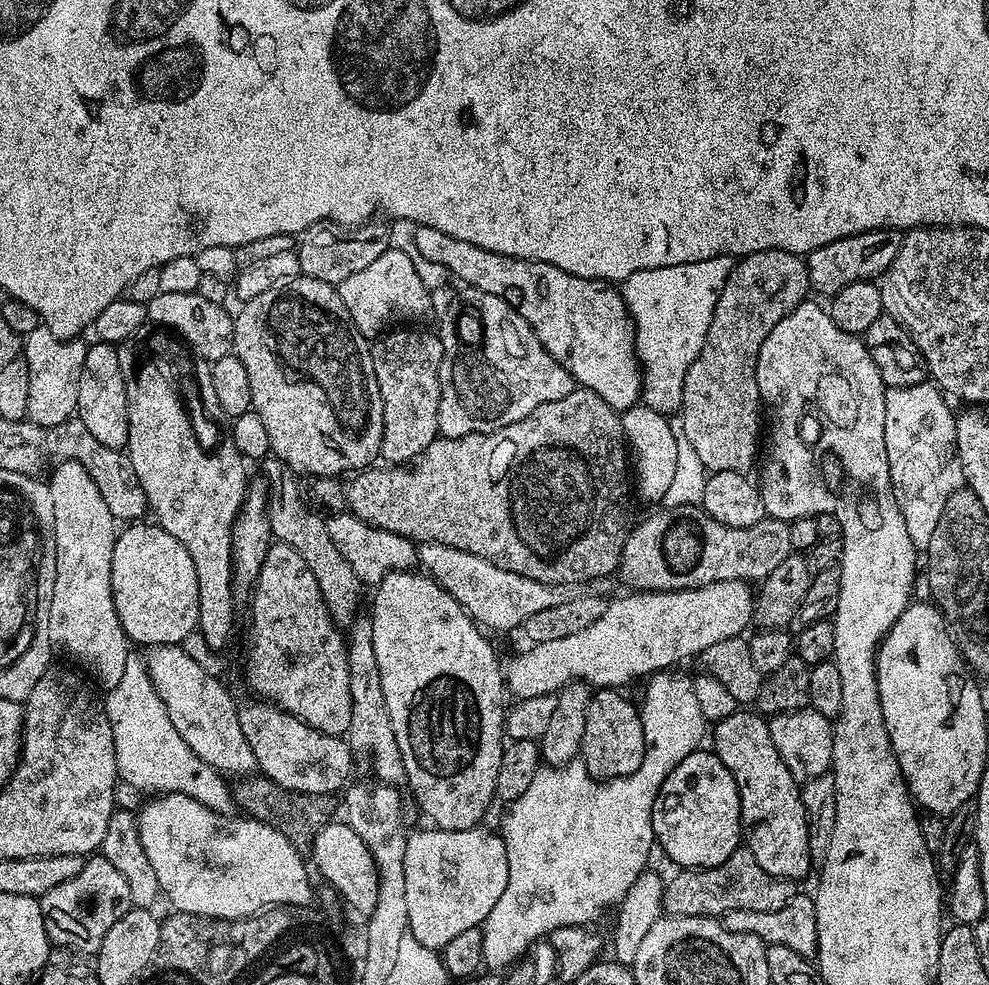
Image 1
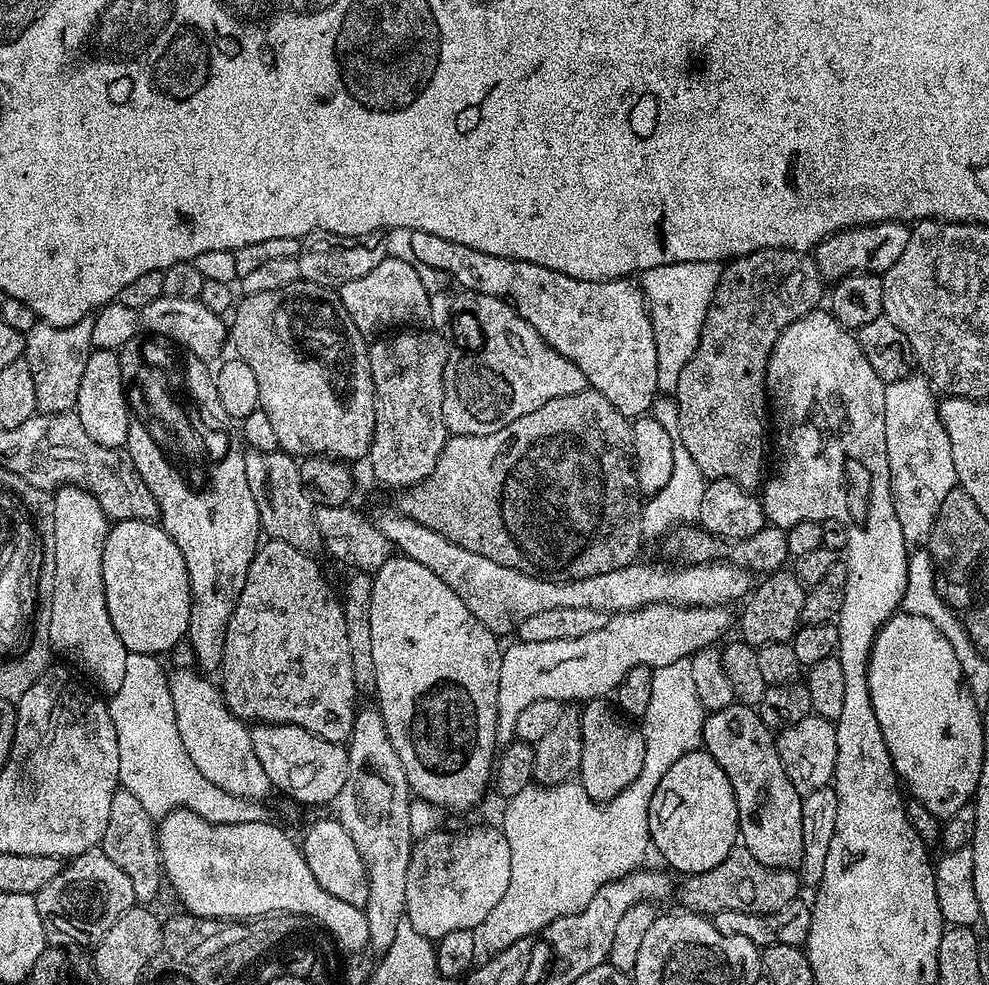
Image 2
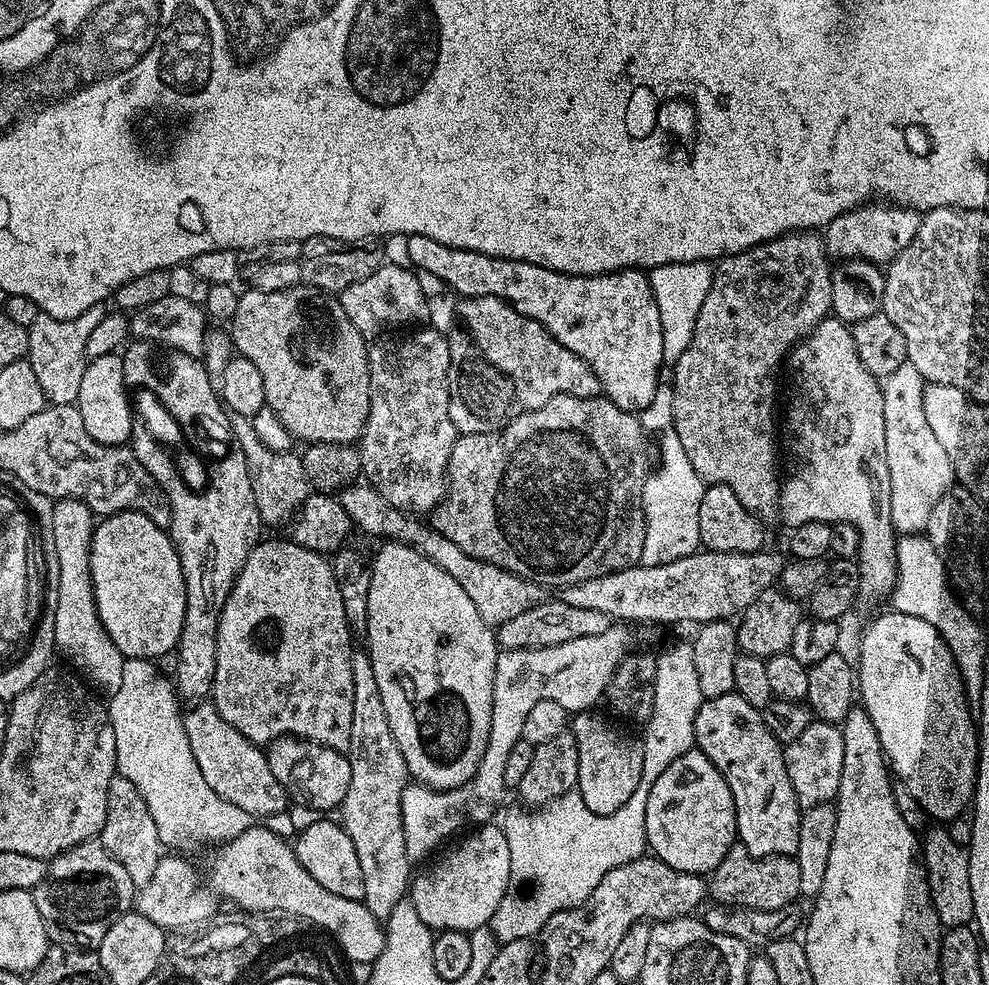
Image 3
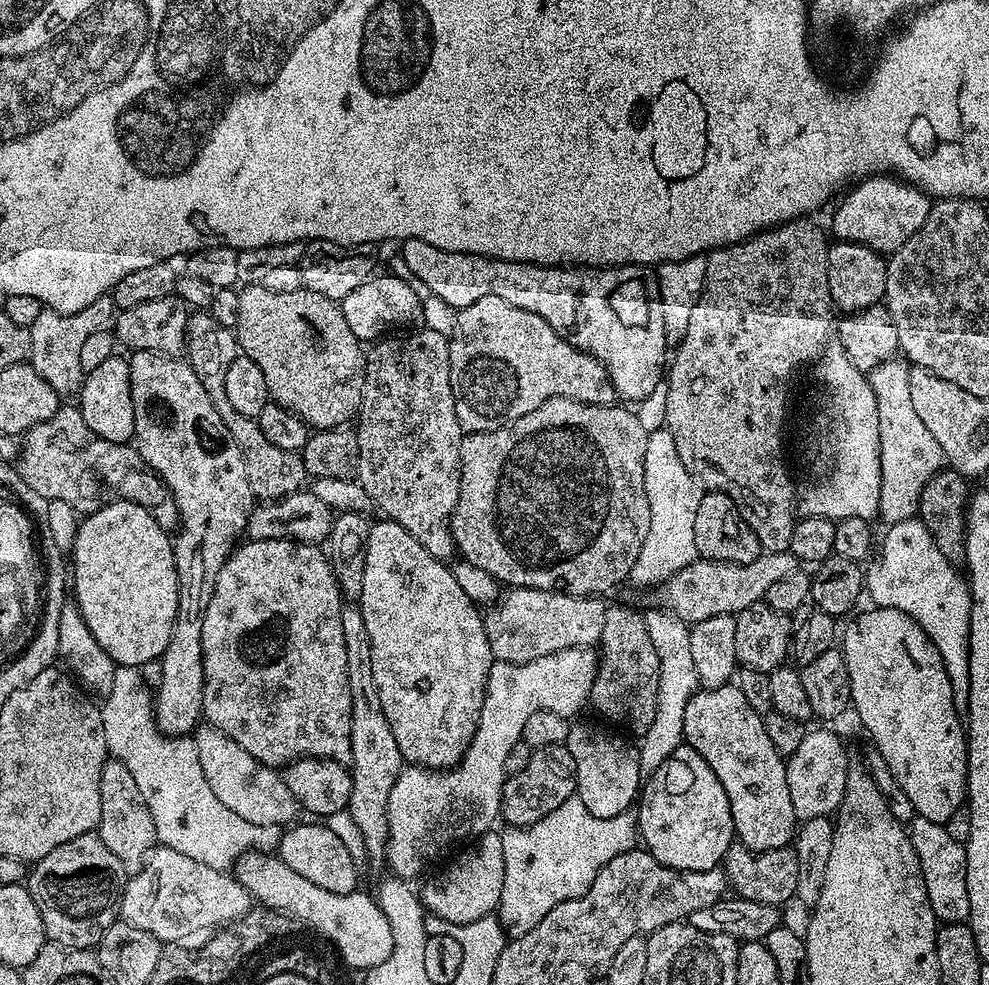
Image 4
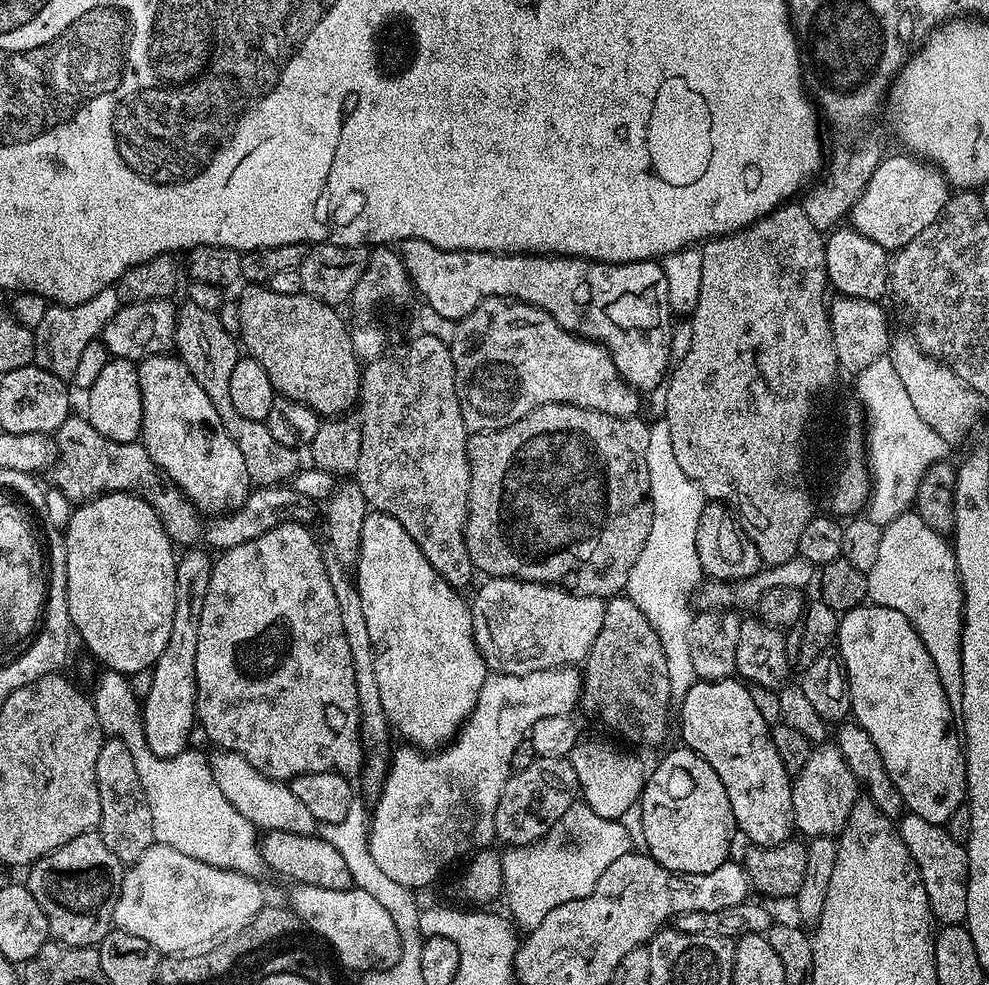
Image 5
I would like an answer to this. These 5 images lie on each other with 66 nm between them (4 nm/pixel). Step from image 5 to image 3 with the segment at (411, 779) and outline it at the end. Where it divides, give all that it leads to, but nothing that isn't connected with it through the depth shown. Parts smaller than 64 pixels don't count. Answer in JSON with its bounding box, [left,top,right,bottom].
[402,626,632,862]

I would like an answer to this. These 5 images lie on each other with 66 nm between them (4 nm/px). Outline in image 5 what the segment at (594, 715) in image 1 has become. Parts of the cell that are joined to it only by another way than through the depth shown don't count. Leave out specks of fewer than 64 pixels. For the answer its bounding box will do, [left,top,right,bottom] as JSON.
[570,739,646,820]

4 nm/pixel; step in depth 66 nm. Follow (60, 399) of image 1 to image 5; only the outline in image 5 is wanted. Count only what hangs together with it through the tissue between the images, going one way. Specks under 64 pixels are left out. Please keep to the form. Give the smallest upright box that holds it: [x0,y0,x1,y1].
[34,286,122,381]

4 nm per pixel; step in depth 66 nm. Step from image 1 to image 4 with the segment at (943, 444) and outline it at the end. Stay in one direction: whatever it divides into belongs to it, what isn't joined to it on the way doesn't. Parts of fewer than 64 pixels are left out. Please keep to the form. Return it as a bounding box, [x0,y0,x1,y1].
[869,358,945,525]

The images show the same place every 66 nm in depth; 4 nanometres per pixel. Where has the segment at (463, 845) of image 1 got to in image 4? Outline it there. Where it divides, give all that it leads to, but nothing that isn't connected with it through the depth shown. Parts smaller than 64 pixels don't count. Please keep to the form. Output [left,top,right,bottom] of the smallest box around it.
[419,830,504,923]

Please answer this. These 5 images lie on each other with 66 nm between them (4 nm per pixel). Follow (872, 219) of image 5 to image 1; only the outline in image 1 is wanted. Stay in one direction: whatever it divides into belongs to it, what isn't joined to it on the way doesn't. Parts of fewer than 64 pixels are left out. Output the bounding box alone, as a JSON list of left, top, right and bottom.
[807,228,904,298]

